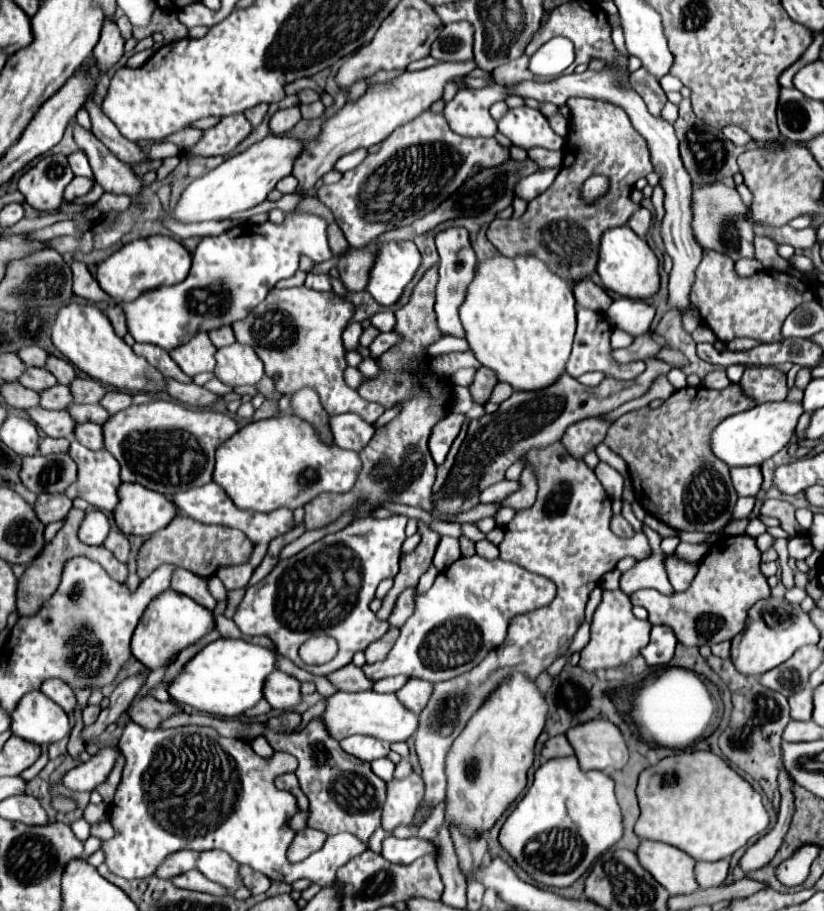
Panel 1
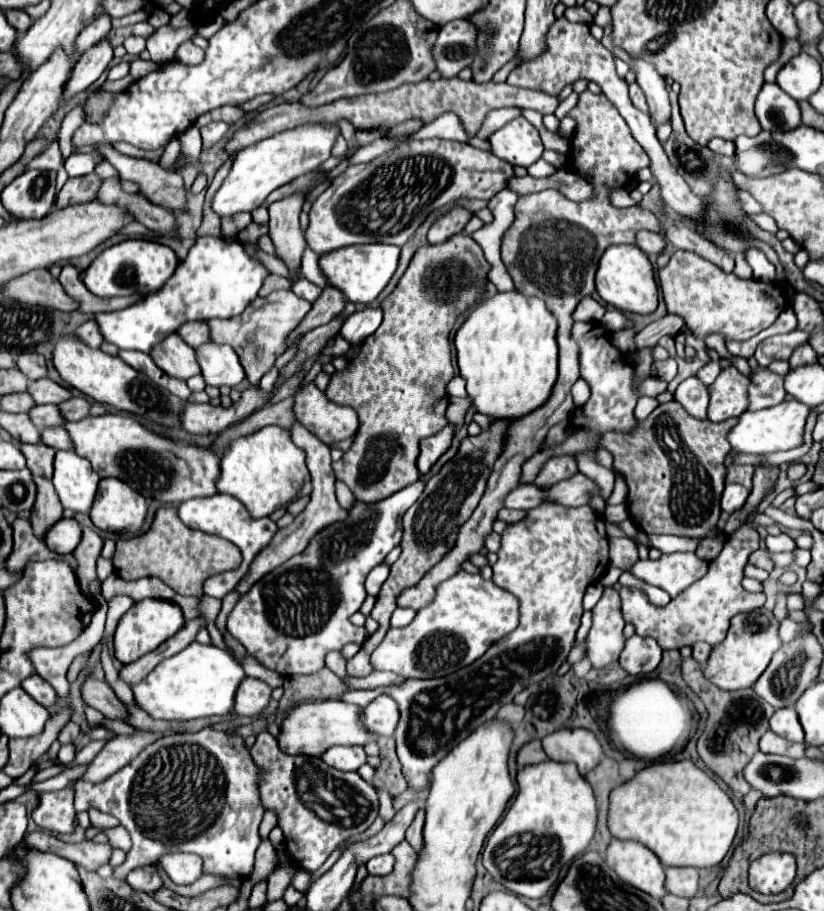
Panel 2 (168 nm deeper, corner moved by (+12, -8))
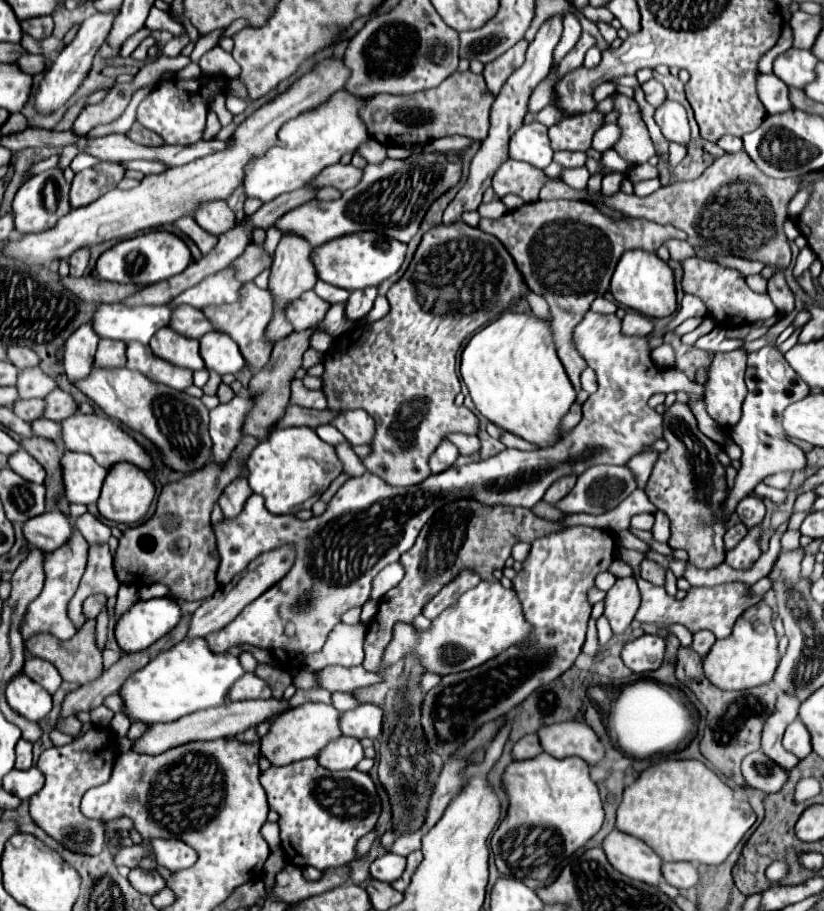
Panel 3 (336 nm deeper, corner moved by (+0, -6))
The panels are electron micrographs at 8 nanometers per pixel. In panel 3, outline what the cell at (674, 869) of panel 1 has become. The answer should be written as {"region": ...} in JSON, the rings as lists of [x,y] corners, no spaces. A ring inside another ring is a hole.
{"region":[[[612,830],[604,838],[602,848],[608,856],[608,862],[624,876],[652,886],[658,886],[662,880],[662,858],[656,856],[656,852],[650,850],[640,838]]]}

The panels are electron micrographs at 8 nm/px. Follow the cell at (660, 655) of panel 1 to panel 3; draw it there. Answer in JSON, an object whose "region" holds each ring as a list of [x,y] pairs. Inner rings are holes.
{"region":[[[644,634],[632,642],[626,642],[626,646],[622,648],[622,660],[636,674],[652,672],[662,664],[664,646],[664,638]]]}

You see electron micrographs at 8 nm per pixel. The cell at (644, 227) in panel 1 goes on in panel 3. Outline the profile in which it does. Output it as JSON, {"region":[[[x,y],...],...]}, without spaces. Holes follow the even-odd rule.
{"region":[[[668,240],[666,248],[670,250],[670,258],[678,262],[686,260],[688,256],[696,256],[696,250],[686,240]]]}

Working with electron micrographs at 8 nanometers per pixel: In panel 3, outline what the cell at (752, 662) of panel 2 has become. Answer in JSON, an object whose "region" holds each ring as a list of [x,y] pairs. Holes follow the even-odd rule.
{"region":[[[764,602],[750,606],[734,624],[728,638],[716,640],[708,656],[702,660],[706,678],[720,690],[746,690],[772,680],[778,666],[778,638],[772,626],[772,612]]]}

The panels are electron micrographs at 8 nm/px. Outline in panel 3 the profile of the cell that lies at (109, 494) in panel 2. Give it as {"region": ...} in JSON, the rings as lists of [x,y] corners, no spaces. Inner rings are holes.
{"region":[[[120,462],[120,464],[114,464],[106,474],[102,494],[98,498],[98,510],[104,518],[108,518],[112,522],[134,524],[134,522],[144,518],[144,514],[148,512],[148,508],[154,500],[154,494],[156,494],[154,484],[142,468],[138,468],[130,462]]]}

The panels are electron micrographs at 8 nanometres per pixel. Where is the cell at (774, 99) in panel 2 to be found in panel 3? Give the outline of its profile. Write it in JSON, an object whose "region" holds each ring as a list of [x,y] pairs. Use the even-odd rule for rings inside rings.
{"region":[[[758,74],[756,76],[756,90],[758,98],[762,100],[768,114],[780,114],[792,108],[788,100],[788,86],[778,80],[774,74]]]}

